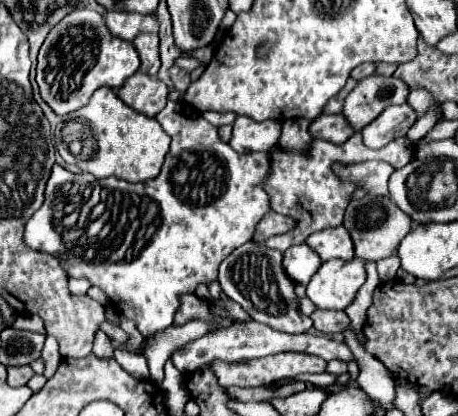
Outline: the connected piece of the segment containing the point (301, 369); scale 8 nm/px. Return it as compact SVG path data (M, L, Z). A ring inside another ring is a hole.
M279 352L277 356L249 360L245 364L233 364L223 360L209 362L209 368L217 376L221 386L267 386L281 378L291 378L297 374L319 374L327 366L319 356L309 356L301 352Z

